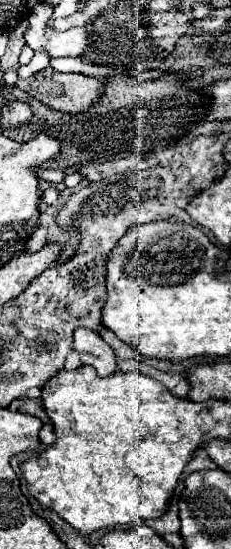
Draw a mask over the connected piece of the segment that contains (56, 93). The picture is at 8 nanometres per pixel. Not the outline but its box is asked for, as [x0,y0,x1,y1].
[17,67,103,115]

